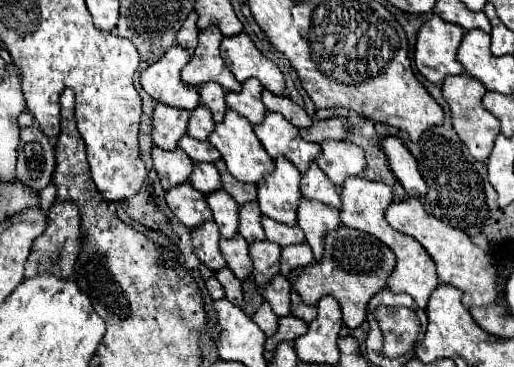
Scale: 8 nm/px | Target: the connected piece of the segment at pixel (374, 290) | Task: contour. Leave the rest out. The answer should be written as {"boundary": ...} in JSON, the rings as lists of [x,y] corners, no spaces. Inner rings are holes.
{"boundary":[[[342,226],[340,230],[334,230],[326,236],[324,254],[328,254],[328,258],[324,258],[324,262],[314,262],[314,264],[302,268],[302,272],[294,280],[294,290],[310,306],[318,304],[322,296],[332,294],[342,306],[344,324],[348,328],[358,328],[366,322],[366,306],[368,306],[370,298],[374,294],[378,294],[380,290],[388,288],[388,278],[396,266],[396,256],[378,238],[374,238],[366,232],[360,232],[360,230],[346,228],[346,226]],[[332,260],[334,260],[334,272],[326,274],[322,264],[328,264],[328,262],[332,264]]]}

